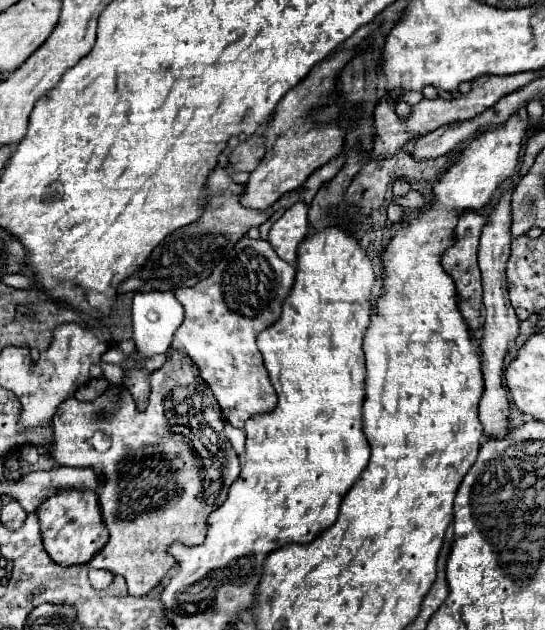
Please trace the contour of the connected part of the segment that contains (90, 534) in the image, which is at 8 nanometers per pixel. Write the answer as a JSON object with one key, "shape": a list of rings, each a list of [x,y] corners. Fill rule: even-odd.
{"shape":[[[66,490],[62,494],[56,494],[44,500],[38,506],[36,514],[40,518],[44,548],[50,558],[62,566],[88,564],[90,558],[108,542],[108,530],[104,528],[106,524],[102,520],[98,496],[91,490]]]}

